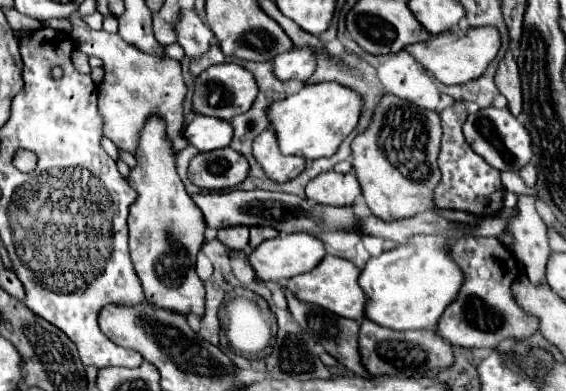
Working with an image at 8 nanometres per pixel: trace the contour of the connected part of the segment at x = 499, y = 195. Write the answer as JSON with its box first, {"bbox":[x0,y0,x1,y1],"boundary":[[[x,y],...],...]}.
{"bbox":[435,108,503,216],"boundary":[[[445,108],[441,112],[441,126],[443,126],[443,140],[439,152],[439,168],[441,168],[441,182],[435,188],[435,204],[447,210],[463,210],[477,216],[495,216],[503,208],[503,184],[499,178],[499,170],[489,166],[481,156],[477,156],[471,146],[467,144],[461,126],[467,114],[457,114],[453,108]]]}

